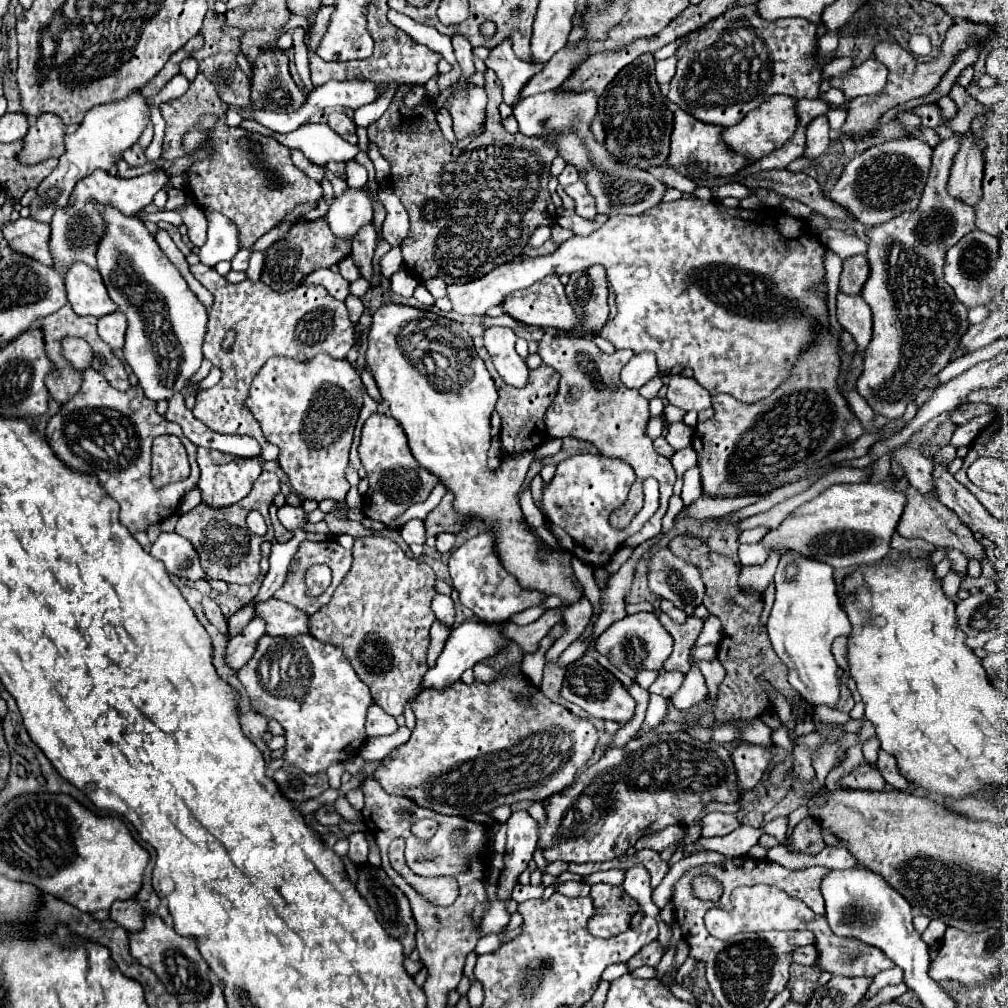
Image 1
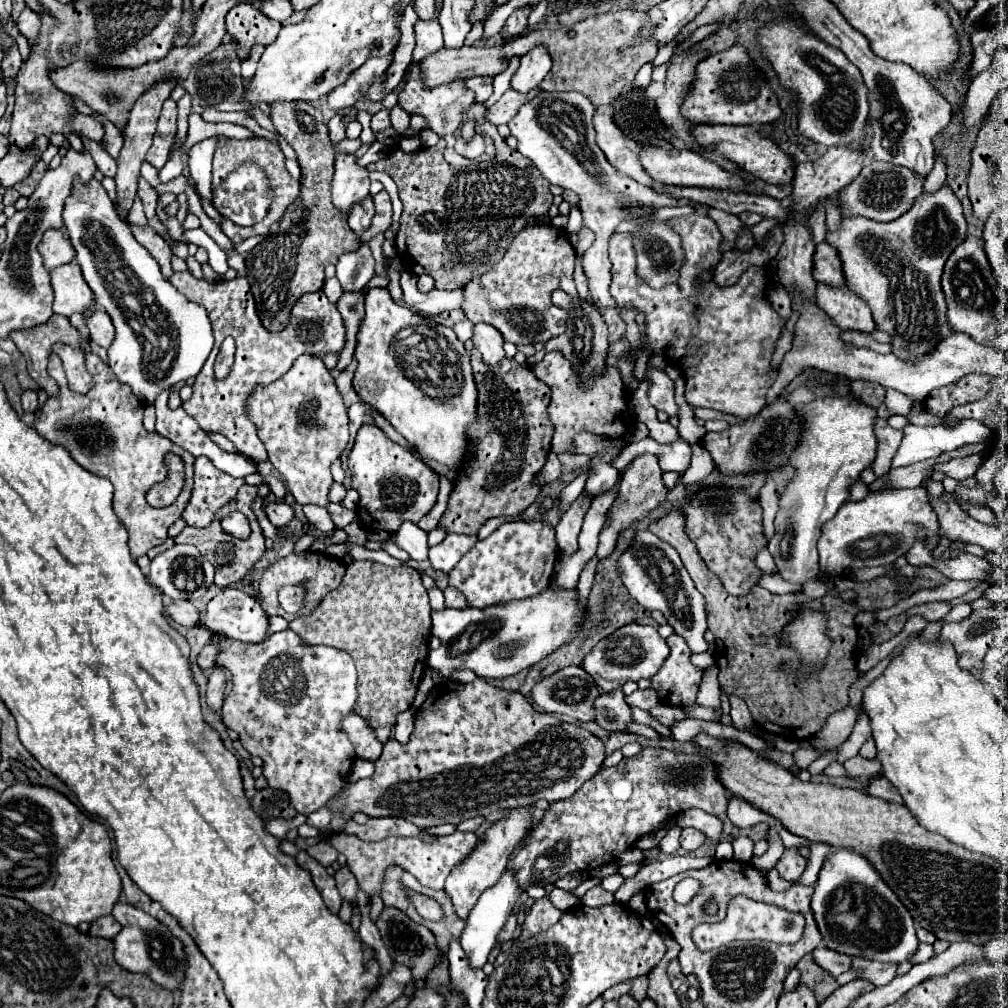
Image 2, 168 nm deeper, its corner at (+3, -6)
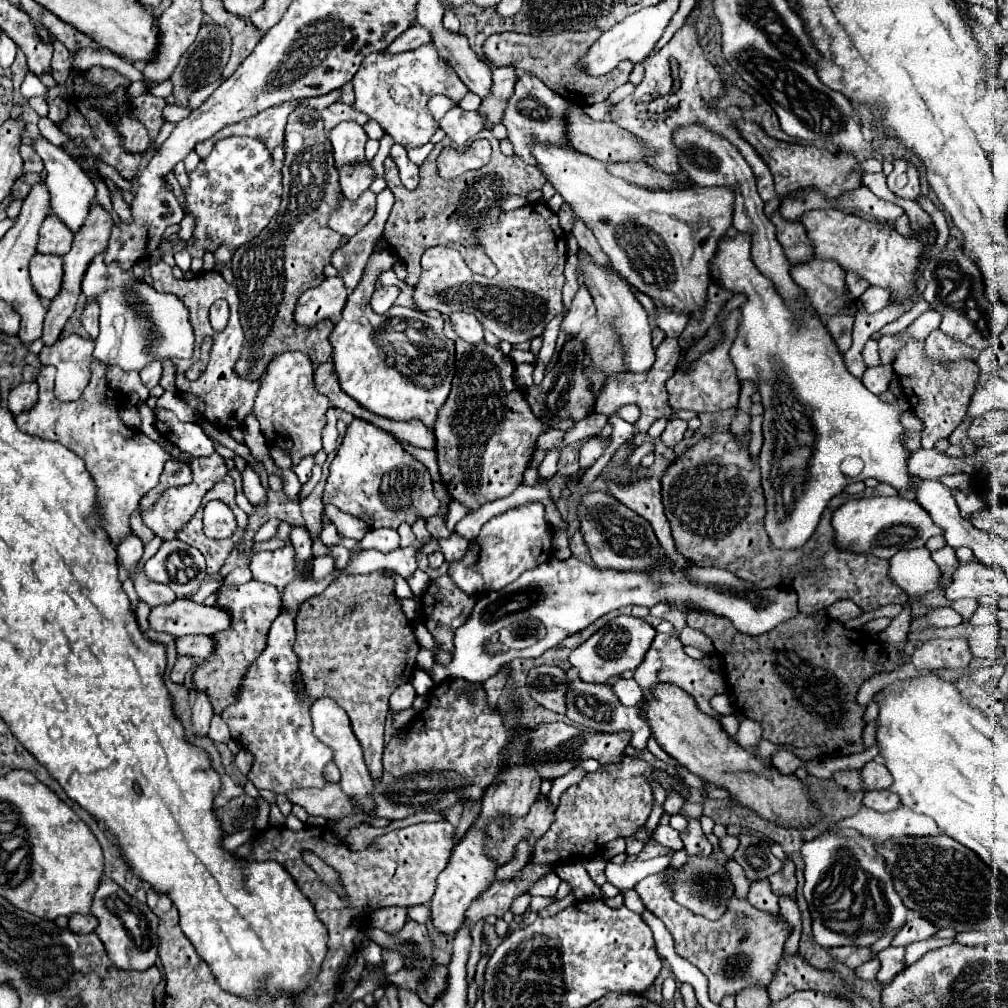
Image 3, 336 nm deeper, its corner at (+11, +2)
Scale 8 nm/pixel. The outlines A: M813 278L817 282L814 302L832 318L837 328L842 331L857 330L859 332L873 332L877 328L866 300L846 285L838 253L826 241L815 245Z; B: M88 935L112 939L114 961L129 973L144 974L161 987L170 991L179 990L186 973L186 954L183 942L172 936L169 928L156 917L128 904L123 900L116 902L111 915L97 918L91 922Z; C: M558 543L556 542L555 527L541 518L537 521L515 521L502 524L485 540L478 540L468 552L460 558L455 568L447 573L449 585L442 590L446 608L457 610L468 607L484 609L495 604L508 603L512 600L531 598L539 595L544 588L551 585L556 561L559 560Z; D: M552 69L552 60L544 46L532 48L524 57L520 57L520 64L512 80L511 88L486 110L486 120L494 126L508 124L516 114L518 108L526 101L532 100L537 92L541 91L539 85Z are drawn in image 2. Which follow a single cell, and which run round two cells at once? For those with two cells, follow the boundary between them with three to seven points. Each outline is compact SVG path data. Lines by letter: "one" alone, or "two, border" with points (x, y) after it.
A: two, border (817, 283), (823, 282), (832, 286), (839, 286), (844, 283)
B: two, border (111, 914), (121, 925), (121, 928), (112, 939)
C: two, border (448, 585), (455, 587), (464, 596), (469, 606)
D: two, border (538, 87), (525, 93), (511, 89)

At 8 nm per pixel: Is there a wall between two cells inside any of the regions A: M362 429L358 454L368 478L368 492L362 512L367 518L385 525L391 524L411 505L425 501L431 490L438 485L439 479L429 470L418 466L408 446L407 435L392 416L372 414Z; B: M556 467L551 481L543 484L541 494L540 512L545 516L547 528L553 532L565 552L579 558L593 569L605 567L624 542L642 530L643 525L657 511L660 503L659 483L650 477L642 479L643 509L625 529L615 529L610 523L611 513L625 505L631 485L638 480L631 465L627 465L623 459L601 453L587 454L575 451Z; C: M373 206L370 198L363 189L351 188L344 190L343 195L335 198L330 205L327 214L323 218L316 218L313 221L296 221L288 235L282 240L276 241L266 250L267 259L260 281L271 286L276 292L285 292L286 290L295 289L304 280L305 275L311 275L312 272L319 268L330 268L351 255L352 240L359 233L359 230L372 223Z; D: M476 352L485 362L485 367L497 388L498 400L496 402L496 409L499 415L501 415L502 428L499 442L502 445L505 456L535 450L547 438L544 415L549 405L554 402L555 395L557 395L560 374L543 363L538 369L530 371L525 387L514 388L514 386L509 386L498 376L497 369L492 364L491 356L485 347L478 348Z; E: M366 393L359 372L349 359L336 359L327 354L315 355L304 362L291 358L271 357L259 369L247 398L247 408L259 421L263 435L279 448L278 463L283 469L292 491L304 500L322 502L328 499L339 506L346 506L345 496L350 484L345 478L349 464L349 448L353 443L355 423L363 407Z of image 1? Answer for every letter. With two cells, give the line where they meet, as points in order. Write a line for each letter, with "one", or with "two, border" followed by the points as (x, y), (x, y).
A: one
B: one
C: two, border (324, 217), (329, 229), (337, 237), (351, 241)
D: one
E: one

